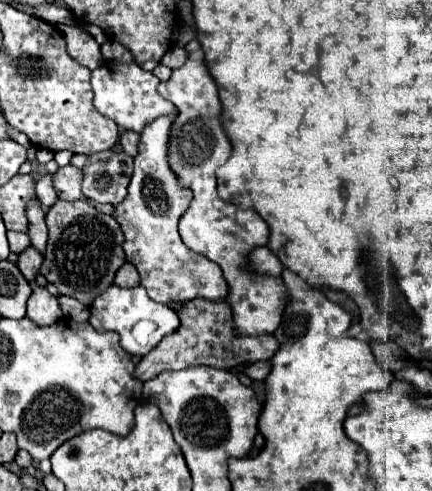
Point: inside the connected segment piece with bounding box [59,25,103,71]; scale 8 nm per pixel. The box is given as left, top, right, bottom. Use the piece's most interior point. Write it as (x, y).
(81, 46)

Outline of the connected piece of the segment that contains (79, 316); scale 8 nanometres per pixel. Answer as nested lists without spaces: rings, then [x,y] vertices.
[[[59,295],[57,299],[61,303],[61,311],[65,317],[71,317],[73,321],[87,321],[89,319],[89,309],[83,307],[81,303],[77,303],[75,299],[71,299],[67,295]]]

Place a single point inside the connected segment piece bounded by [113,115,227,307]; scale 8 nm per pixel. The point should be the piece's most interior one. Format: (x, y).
(149, 214)

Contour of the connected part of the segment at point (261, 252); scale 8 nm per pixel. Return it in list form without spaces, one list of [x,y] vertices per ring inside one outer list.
[[[257,247],[249,255],[249,267],[255,273],[265,273],[265,275],[279,275],[283,269],[281,261],[267,247]]]

